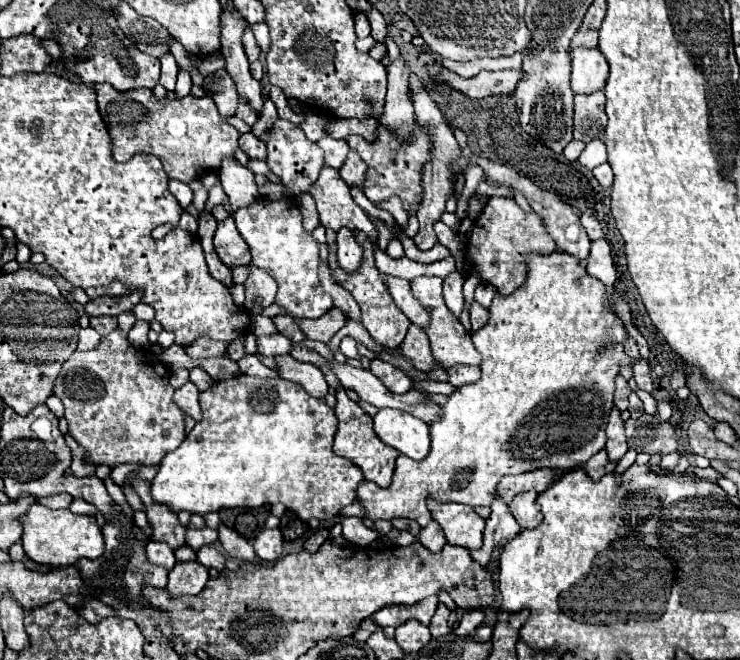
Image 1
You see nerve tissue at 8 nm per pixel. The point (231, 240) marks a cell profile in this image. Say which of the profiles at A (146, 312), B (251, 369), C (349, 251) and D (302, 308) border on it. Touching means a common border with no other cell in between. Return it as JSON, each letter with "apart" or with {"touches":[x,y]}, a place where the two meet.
{"A":"apart","B":"apart","C":"apart","D":{"touches":[243,239]}}

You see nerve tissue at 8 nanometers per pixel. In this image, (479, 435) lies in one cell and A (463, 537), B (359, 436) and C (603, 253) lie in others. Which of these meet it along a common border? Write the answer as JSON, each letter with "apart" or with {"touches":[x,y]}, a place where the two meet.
{"A":{"touches":[448,502]},"B":{"touches":[391,476]},"C":{"touches":[595,277]}}

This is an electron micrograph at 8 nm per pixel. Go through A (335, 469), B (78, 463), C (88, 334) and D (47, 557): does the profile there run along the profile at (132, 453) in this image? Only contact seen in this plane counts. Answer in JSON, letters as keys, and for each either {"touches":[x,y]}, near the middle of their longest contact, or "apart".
{"A":{"touches":[173,450]},"B":{"touches":[82,448]},"C":{"touches":[92,347]},"D":"apart"}

